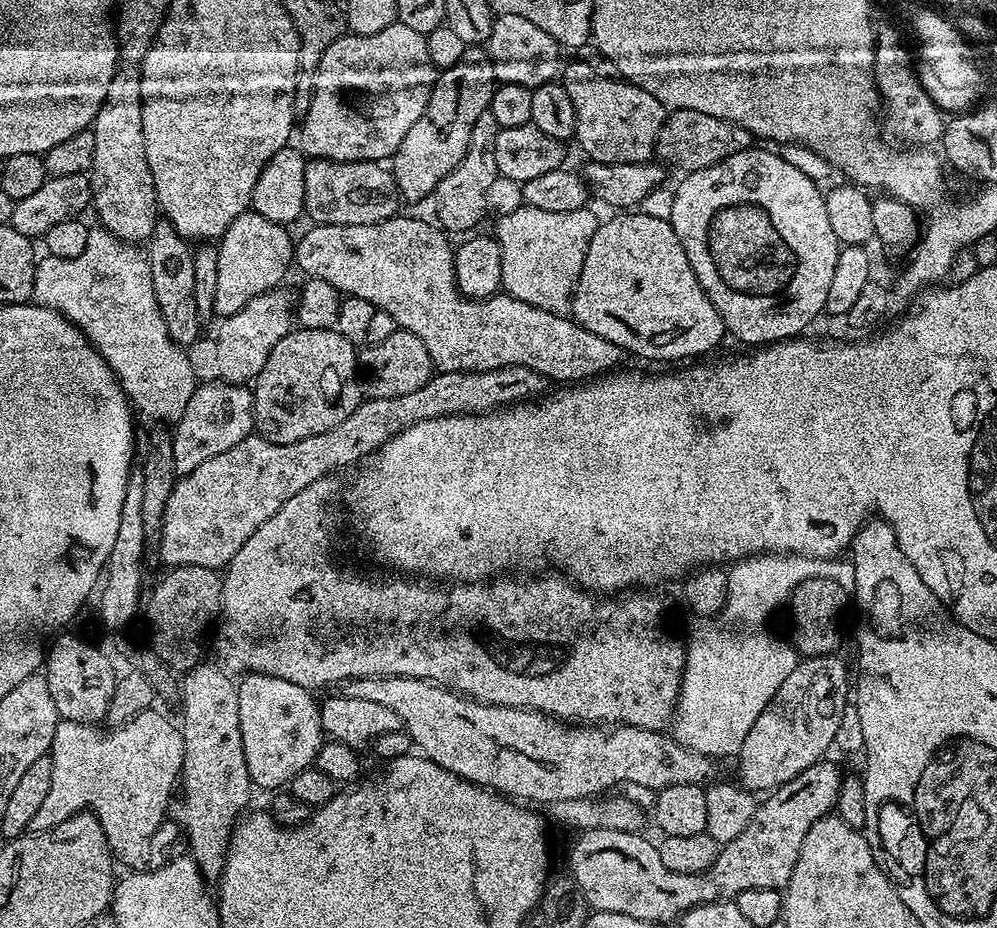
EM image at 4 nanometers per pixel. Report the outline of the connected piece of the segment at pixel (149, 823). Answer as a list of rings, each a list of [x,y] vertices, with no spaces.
[[[149,710],[138,714],[138,718],[130,718],[130,722],[117,724],[108,730],[112,732],[99,732],[95,723],[61,719],[54,730],[50,753],[54,770],[50,778],[50,791],[46,793],[46,799],[34,818],[30,818],[28,832],[45,832],[74,813],[88,809],[102,822],[112,855],[119,863],[121,860],[125,864],[125,869],[149,872],[158,870],[167,860],[171,860],[177,851],[176,843],[182,840],[181,825],[168,817],[168,803],[172,800],[172,791],[175,788],[177,791],[184,771],[184,733],[156,711]]]

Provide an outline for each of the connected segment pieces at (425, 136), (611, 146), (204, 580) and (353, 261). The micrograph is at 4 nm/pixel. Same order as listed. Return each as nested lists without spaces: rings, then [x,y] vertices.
[[[480,46],[469,47],[458,66],[445,68],[437,75],[426,110],[422,110],[422,118],[410,126],[406,138],[402,138],[402,146],[398,146],[398,150],[390,157],[392,177],[405,201],[424,200],[427,196],[429,199],[435,193],[438,182],[442,182],[442,178],[446,178],[446,174],[450,174],[450,170],[454,170],[462,158],[466,158],[466,150],[472,141],[470,130],[474,130],[474,122],[478,122],[478,118],[488,111],[497,83],[496,68],[488,59],[487,51]]]
[[[573,59],[573,64],[565,63],[562,68],[562,83],[566,94],[570,94],[570,102],[574,102],[576,115],[575,143],[580,143],[582,151],[588,155],[589,161],[597,160],[603,164],[647,164],[653,159],[656,151],[656,139],[664,125],[666,109],[654,94],[642,90],[637,84],[630,84],[621,78],[606,78],[598,74],[584,60]]]
[[[178,566],[168,568],[165,573],[152,593],[148,592],[146,596],[148,628],[152,631],[150,647],[173,673],[183,674],[201,663],[200,639],[208,627],[208,631],[213,627],[214,621],[220,615],[224,582],[217,569],[206,566]]]
[[[397,214],[389,220],[383,220],[377,224],[367,224],[366,226],[338,226],[337,224],[312,224],[309,232],[305,234],[301,240],[297,239],[294,244],[294,264],[300,267],[305,277],[313,280],[321,280],[322,282],[330,282],[330,286],[334,286],[344,296],[357,296],[358,298],[366,298],[366,302],[370,302],[379,311],[390,314],[390,318],[394,318],[397,329],[414,334],[422,341],[422,346],[426,346],[426,354],[430,354],[433,369],[441,372],[485,372],[486,370],[498,370],[499,368],[509,368],[510,366],[522,366],[534,370],[545,381],[560,380],[556,382],[583,382],[593,379],[597,376],[605,375],[609,372],[617,371],[621,367],[620,359],[625,359],[625,352],[618,346],[614,346],[614,342],[609,342],[607,338],[602,338],[598,334],[590,334],[590,330],[586,330],[575,320],[567,315],[559,312],[547,312],[538,306],[530,306],[526,302],[522,302],[518,298],[507,294],[497,294],[487,296],[484,300],[470,300],[462,295],[456,285],[456,275],[454,274],[454,248],[450,243],[449,237],[435,223],[427,224],[424,220],[415,220],[412,216],[404,216],[405,214]]]

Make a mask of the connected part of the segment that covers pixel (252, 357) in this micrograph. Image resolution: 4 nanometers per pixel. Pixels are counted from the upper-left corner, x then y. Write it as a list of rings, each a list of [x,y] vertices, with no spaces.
[[[280,290],[264,292],[251,299],[238,312],[225,317],[216,336],[214,362],[220,374],[219,379],[225,383],[246,384],[253,381],[265,366],[270,351],[292,330],[294,308],[291,299]]]

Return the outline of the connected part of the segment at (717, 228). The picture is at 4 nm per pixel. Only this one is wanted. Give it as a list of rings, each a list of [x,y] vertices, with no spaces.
[[[753,146],[746,150],[738,150],[738,154],[730,154],[730,158],[722,158],[714,166],[706,170],[694,170],[683,177],[684,181],[676,188],[672,196],[672,209],[666,212],[666,219],[671,224],[674,234],[678,234],[678,242],[682,242],[682,250],[686,250],[686,258],[690,258],[690,266],[702,286],[702,290],[714,302],[714,310],[722,318],[727,335],[736,340],[741,340],[748,346],[763,346],[776,344],[779,340],[791,340],[799,337],[816,320],[816,315],[821,315],[826,306],[826,294],[830,291],[830,281],[834,274],[834,265],[838,263],[838,254],[842,245],[838,238],[834,238],[834,230],[826,215],[826,202],[824,192],[819,188],[802,169],[796,164],[791,164],[784,156],[779,156],[776,151],[768,146]]]

